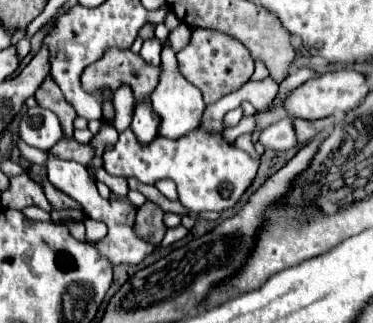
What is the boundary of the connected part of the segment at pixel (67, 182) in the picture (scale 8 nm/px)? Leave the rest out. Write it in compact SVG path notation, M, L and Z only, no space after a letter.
M47 152L47 176L49 182L59 188L61 192L65 192L67 196L71 196L75 202L81 204L83 212L87 214L87 218L99 220L107 226L107 236L103 240L99 240L95 244L95 248L111 258L111 264L139 264L147 254L151 254L155 250L155 246L143 242L135 232L133 232L133 222L135 222L135 208L127 198L101 198L97 192L97 186L93 184L93 180L87 174L87 168L81 166L79 162L71 162L71 160L61 160L55 158L51 152Z

